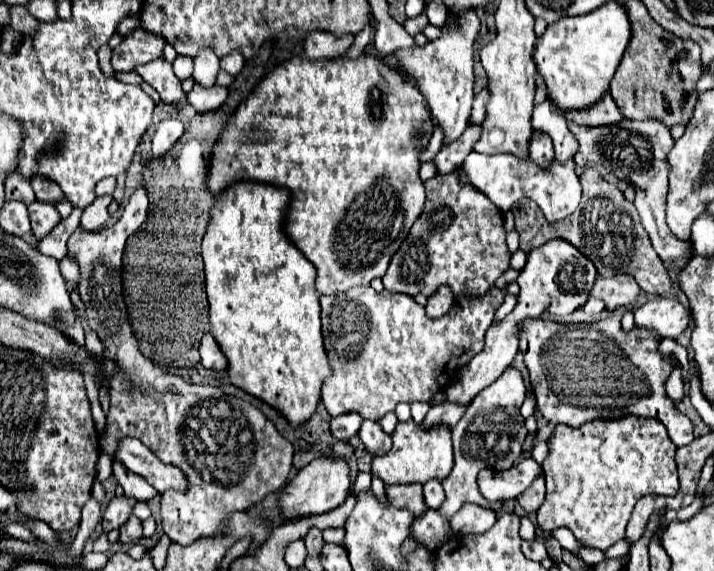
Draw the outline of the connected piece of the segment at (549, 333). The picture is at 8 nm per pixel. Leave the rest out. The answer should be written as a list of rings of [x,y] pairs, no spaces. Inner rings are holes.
[[[618,314],[590,324],[558,324],[550,320],[526,322],[520,334],[520,350],[530,372],[536,410],[546,422],[566,424],[570,428],[580,428],[592,420],[656,416],[666,426],[676,446],[690,444],[694,440],[692,422],[666,394],[666,380],[678,360],[674,354],[662,354],[658,350],[660,340],[662,338],[654,330],[640,326],[624,332]],[[544,350],[546,372],[542,366]]]

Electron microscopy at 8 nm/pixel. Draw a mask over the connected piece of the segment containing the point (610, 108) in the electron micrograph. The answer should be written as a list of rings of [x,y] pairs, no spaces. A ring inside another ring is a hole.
[[[606,94],[602,98],[602,102],[598,102],[598,106],[594,106],[594,110],[582,110],[582,114],[564,114],[568,120],[572,120],[574,124],[580,126],[612,126],[624,120],[624,116],[620,114],[616,102],[610,98],[610,94]]]

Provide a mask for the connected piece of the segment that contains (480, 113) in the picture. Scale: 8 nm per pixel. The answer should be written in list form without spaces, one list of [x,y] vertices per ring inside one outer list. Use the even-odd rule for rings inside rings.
[[[486,88],[474,98],[474,108],[472,108],[470,124],[480,126],[480,124],[484,122],[484,114],[486,114],[486,98],[488,98],[488,90],[486,90]]]

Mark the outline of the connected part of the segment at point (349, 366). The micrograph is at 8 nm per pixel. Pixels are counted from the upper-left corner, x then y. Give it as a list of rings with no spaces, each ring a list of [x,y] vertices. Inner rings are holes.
[[[370,286],[350,288],[334,296],[320,296],[322,304],[322,336],[324,348],[334,370],[332,378],[322,388],[324,406],[330,416],[356,412],[364,420],[380,420],[396,404],[430,402],[430,398],[452,382],[462,366],[466,366],[482,348],[484,334],[494,320],[496,308],[504,302],[500,288],[490,288],[484,296],[458,296],[452,310],[440,318],[426,316],[424,308],[408,294],[394,294],[388,290],[376,292]]]

